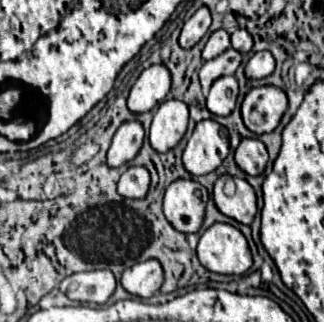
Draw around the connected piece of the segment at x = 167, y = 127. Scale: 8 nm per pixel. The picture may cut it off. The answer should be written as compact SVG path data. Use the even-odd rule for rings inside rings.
M166 100L158 106L150 126L150 146L156 152L172 150L184 136L188 126L188 106L180 100Z

